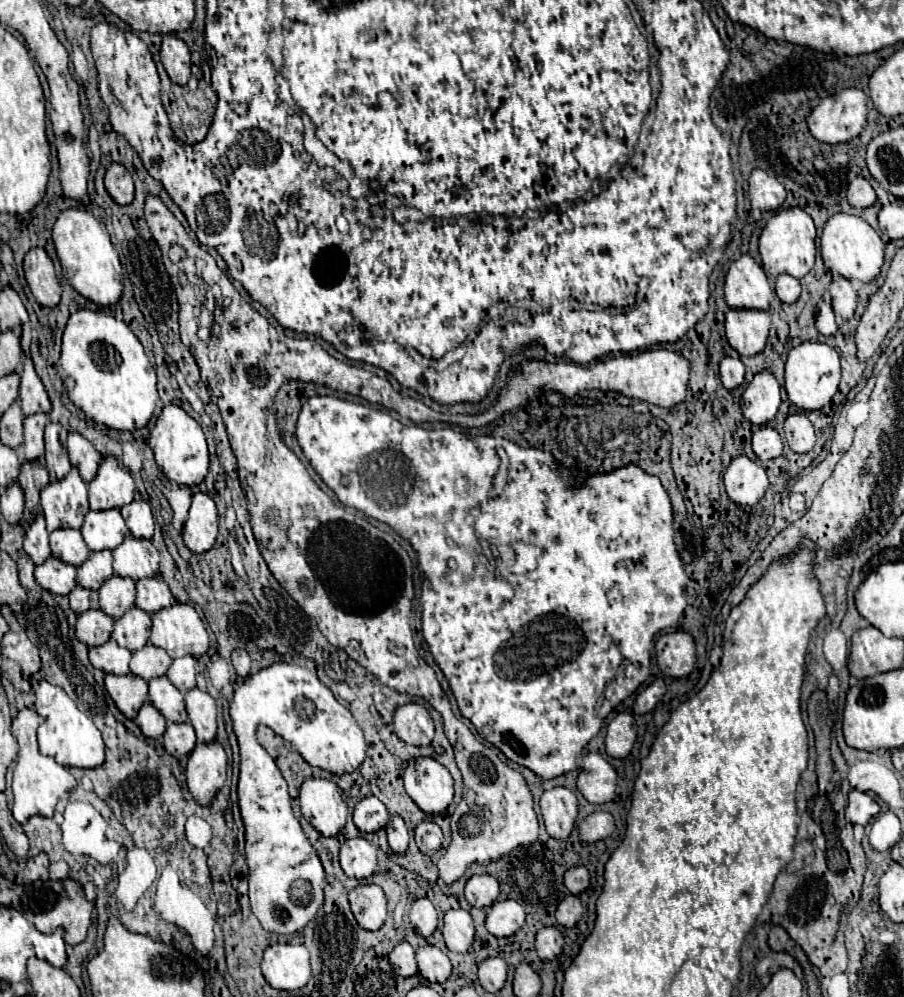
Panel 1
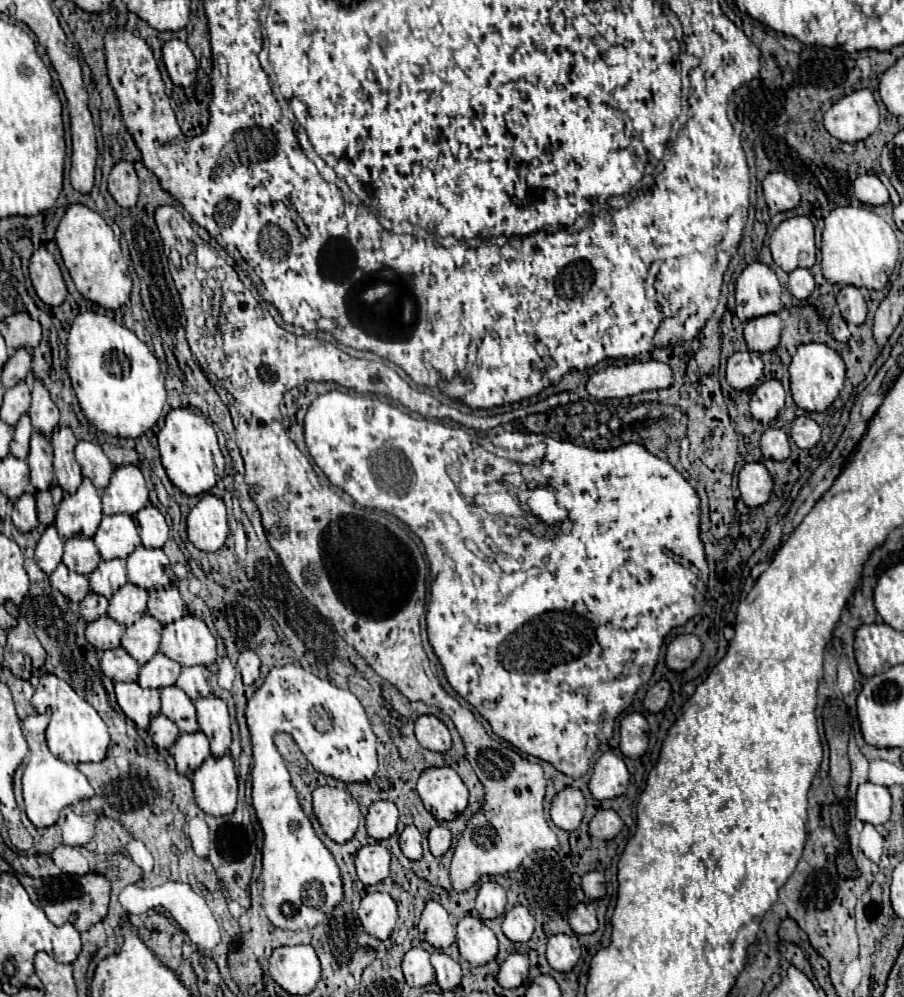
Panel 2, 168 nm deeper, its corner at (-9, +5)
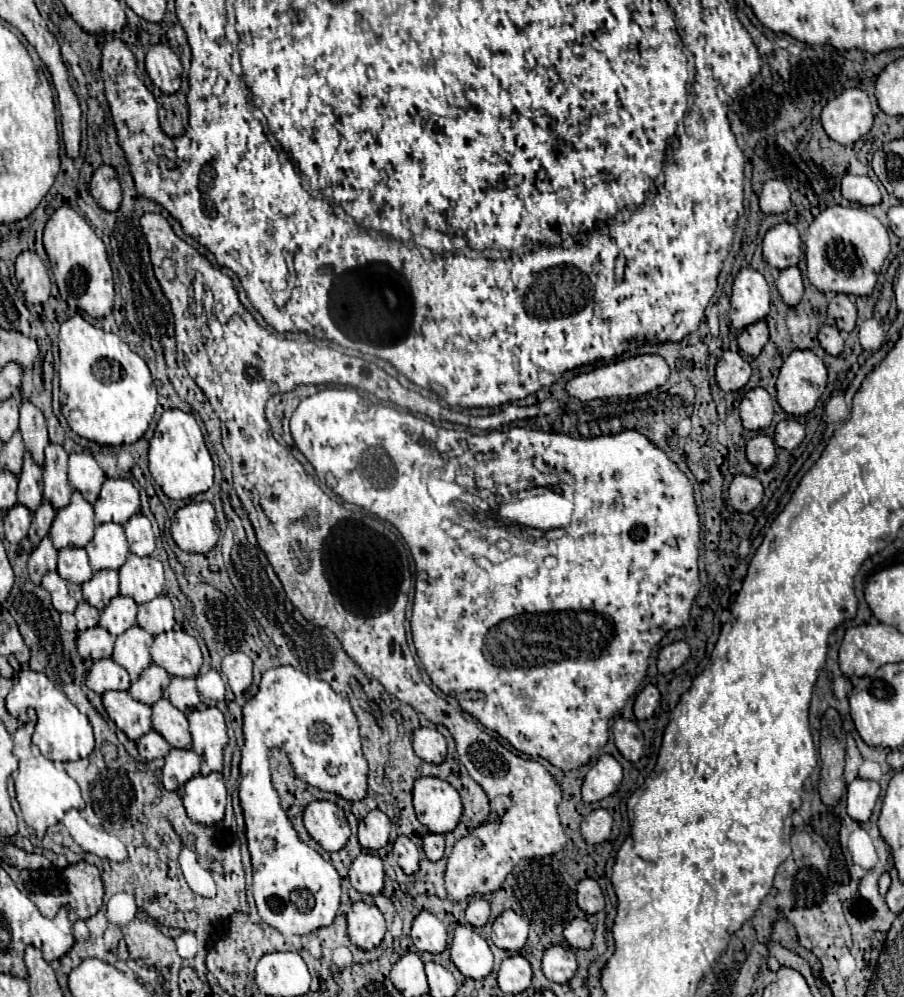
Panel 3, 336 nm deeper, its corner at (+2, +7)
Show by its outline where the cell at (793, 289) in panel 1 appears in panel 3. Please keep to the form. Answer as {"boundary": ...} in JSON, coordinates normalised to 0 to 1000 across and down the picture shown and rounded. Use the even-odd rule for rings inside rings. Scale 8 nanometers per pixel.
{"boundary":[[[883,268],[865,270],[865,274],[863,274],[861,282],[858,282],[858,288],[861,288],[867,304],[872,308],[881,308],[885,304],[885,300],[887,300],[887,294],[889,294],[885,270]]]}

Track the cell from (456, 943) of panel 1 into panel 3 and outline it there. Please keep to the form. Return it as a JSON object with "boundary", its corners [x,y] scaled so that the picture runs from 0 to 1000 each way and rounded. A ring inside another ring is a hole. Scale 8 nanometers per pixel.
{"boundary":[[[504,930],[500,942],[500,966],[518,982],[535,982],[544,976],[546,960],[540,946],[522,930]]]}

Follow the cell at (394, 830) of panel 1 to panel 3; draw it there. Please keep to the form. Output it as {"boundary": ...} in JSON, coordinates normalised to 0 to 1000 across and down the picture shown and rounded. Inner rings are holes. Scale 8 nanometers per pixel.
{"boundary":[[[442,838],[442,840],[436,844],[434,856],[436,856],[438,866],[442,868],[442,872],[445,872],[449,878],[456,878],[456,876],[462,874],[462,866],[465,866],[465,862],[462,862],[462,852],[460,852],[460,848],[458,848],[451,840]]]}

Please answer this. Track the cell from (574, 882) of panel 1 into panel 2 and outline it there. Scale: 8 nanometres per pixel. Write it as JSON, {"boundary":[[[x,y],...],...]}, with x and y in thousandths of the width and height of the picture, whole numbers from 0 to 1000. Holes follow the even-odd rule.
{"boundary":[[[652,874],[643,880],[643,890],[652,902],[663,902],[669,898],[669,882],[660,874]]]}

